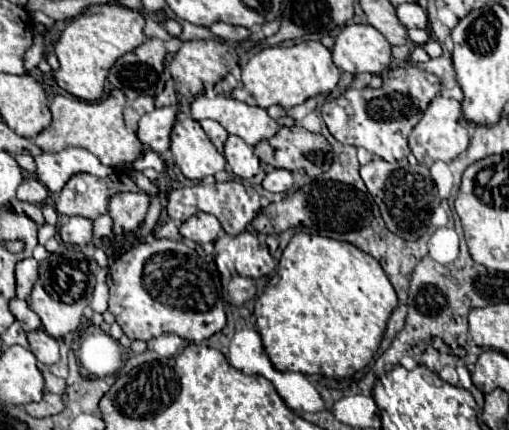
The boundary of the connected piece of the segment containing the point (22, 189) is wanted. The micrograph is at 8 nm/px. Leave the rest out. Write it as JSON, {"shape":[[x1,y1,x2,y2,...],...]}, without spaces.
{"shape":[[25,177,21,181,21,185,17,187,17,199,19,201,29,201,29,203,41,205,47,201,47,197,49,197,47,187,41,181,37,181,35,177]]}

